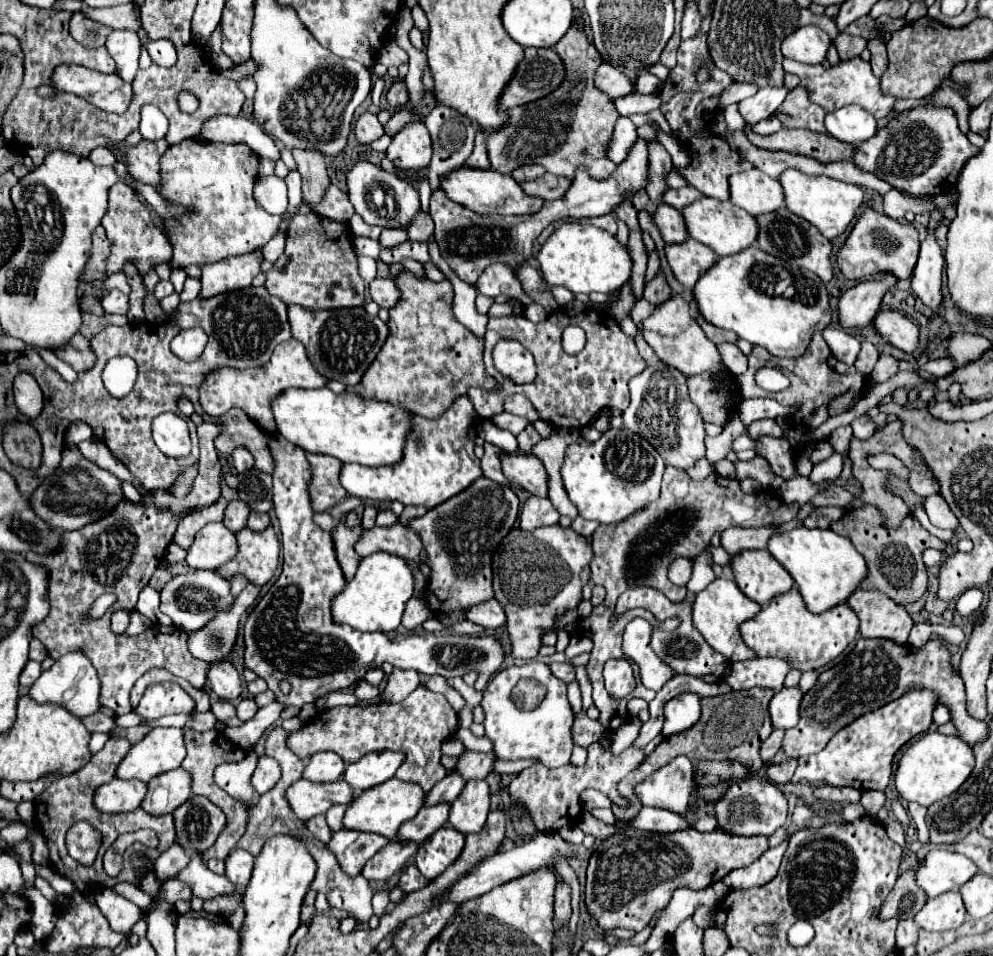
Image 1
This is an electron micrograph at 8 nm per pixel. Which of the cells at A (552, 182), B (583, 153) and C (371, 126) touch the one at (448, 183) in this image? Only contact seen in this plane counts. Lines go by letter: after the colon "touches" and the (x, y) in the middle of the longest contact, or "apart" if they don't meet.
A: touches (530, 195)
B: touches (500, 172)
C: apart

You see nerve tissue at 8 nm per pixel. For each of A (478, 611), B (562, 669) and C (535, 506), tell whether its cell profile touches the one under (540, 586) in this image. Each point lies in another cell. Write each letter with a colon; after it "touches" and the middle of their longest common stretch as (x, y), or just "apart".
A: touches (501, 608)
B: apart
C: touches (534, 528)

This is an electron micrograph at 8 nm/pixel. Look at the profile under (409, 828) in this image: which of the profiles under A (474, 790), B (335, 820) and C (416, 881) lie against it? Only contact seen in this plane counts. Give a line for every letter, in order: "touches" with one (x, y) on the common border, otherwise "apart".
A: touches (448, 815)
B: apart
C: apart

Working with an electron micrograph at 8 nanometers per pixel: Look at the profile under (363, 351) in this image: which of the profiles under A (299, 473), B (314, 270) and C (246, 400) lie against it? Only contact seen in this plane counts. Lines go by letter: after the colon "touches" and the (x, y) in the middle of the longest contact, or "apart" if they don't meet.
A: apart
B: touches (302, 307)
C: touches (309, 358)

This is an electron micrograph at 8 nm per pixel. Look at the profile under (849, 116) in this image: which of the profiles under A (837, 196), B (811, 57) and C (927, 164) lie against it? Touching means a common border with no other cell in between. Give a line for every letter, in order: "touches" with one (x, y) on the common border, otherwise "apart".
A: apart
B: apart
C: touches (867, 139)

